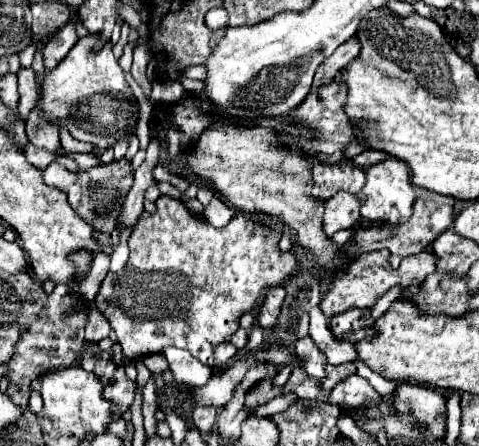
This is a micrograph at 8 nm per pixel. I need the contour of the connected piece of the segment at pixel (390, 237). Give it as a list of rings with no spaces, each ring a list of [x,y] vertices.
[[[417,200],[415,202],[415,210],[413,210],[413,216],[409,220],[403,220],[399,222],[397,226],[361,226],[353,240],[359,248],[359,252],[373,252],[373,250],[381,250],[381,248],[387,248],[391,252],[391,266],[395,268],[405,256],[411,256],[411,254],[419,254],[423,250],[427,250],[433,240],[437,236],[441,236],[443,232],[451,230],[453,228],[453,206],[447,206],[447,204],[435,204],[435,202],[427,202],[427,200]]]

